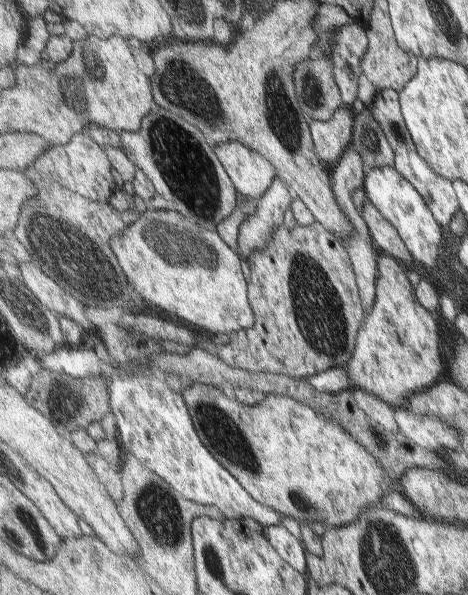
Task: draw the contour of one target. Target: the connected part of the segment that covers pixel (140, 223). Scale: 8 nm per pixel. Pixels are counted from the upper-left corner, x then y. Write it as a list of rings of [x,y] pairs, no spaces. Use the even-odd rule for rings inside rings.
[[[177,209],[147,211],[111,241],[131,288],[144,306],[156,306],[212,334],[231,336],[255,324],[242,260],[216,230],[203,229]]]

